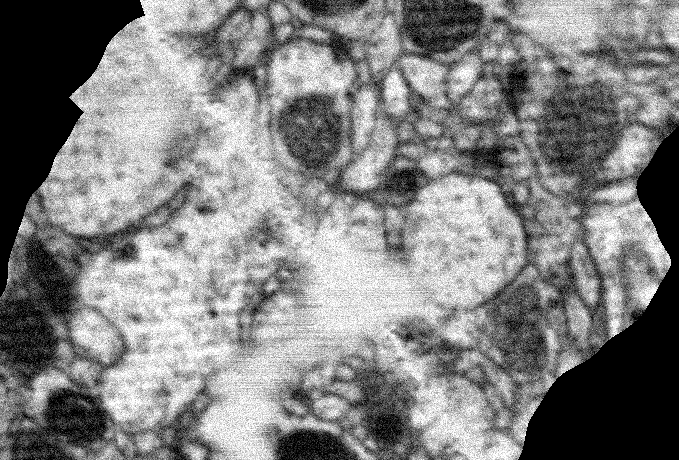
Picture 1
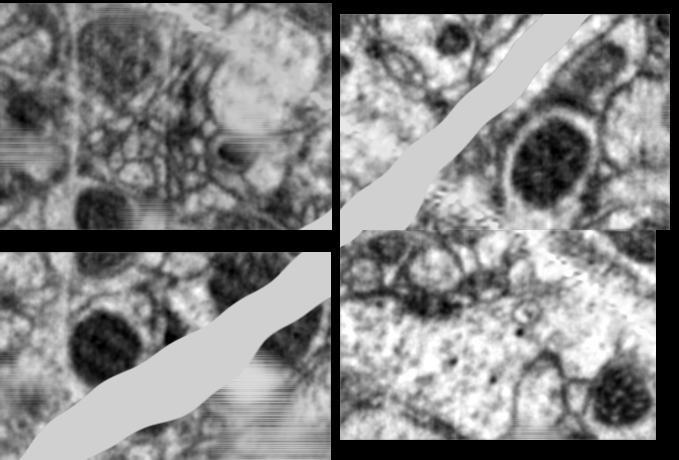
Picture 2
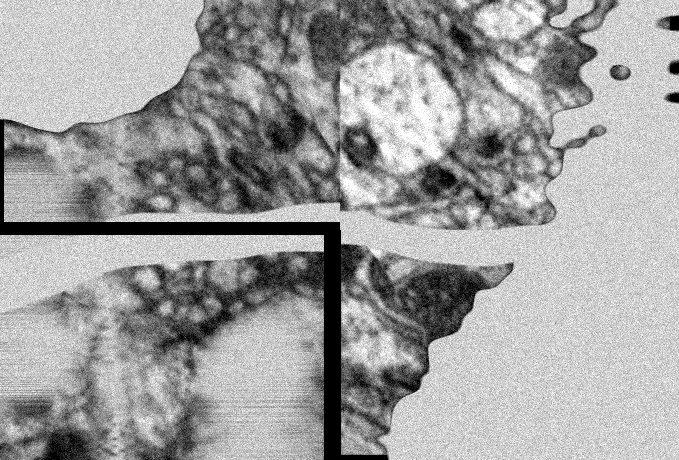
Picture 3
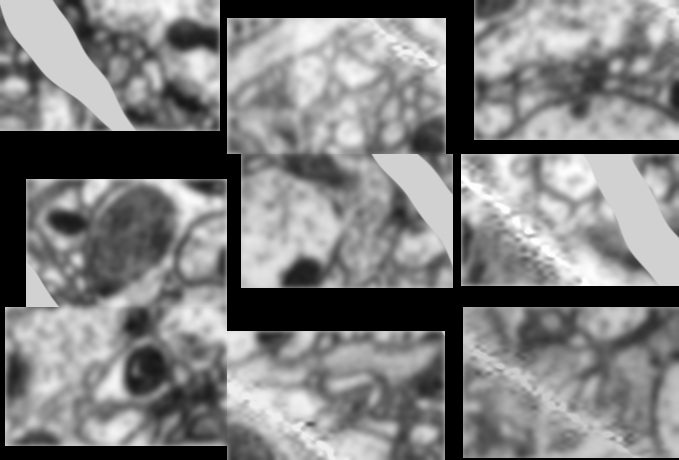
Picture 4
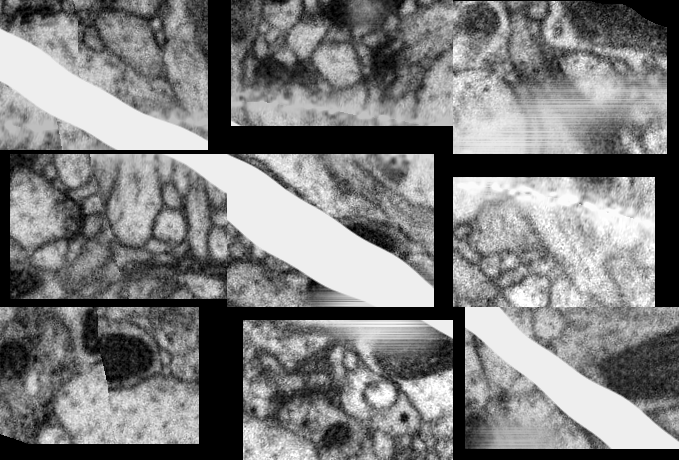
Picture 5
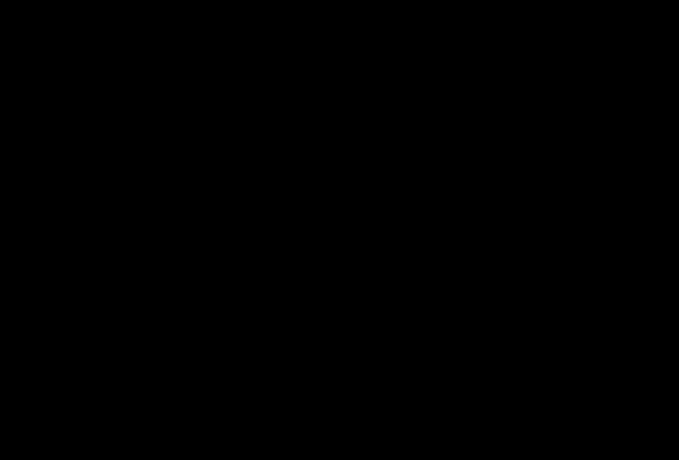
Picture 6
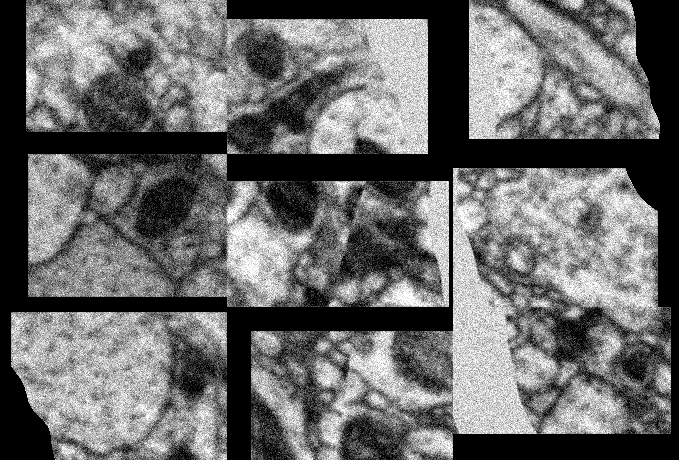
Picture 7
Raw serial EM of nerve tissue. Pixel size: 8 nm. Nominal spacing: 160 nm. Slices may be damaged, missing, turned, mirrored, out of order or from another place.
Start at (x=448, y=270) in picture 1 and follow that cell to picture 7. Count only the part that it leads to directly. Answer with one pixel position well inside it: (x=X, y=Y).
(x=380, y=113)

